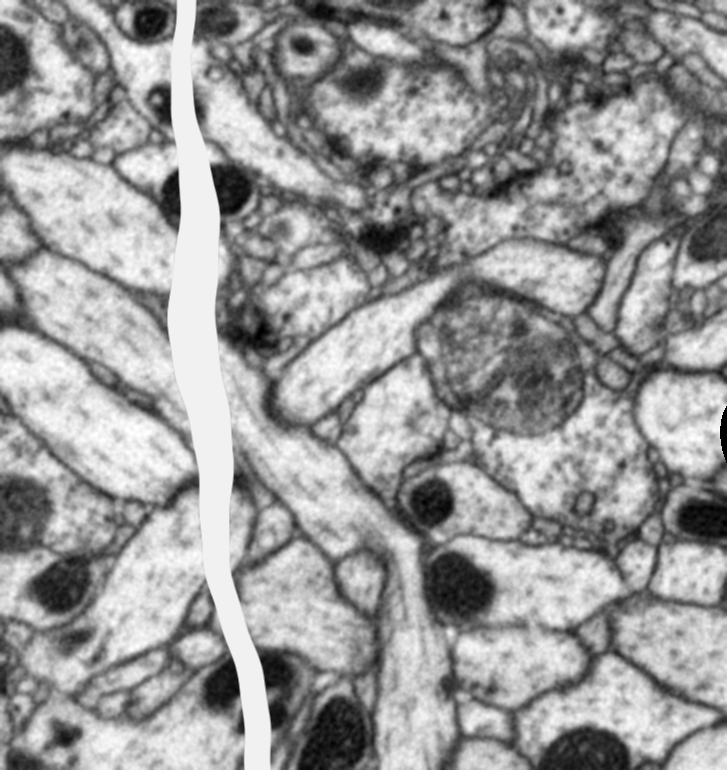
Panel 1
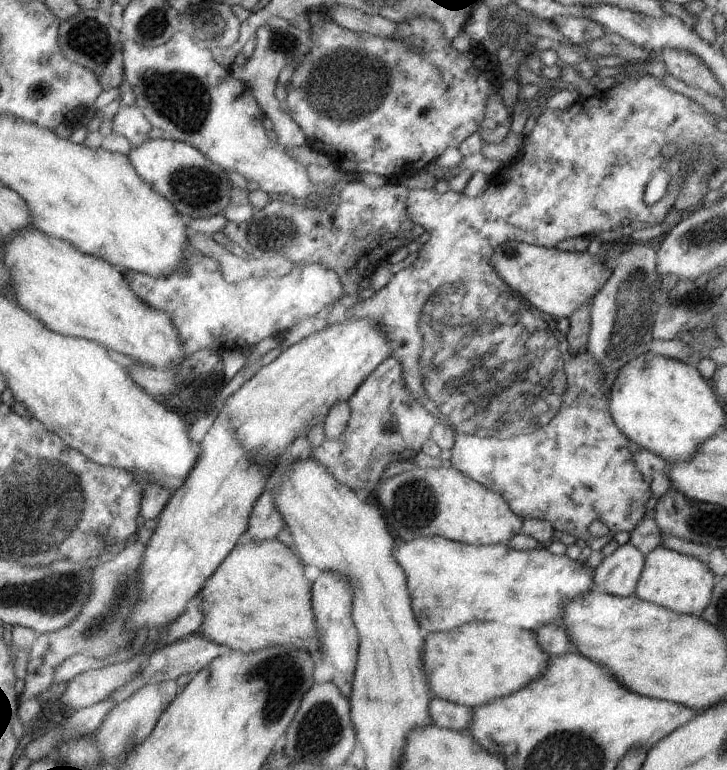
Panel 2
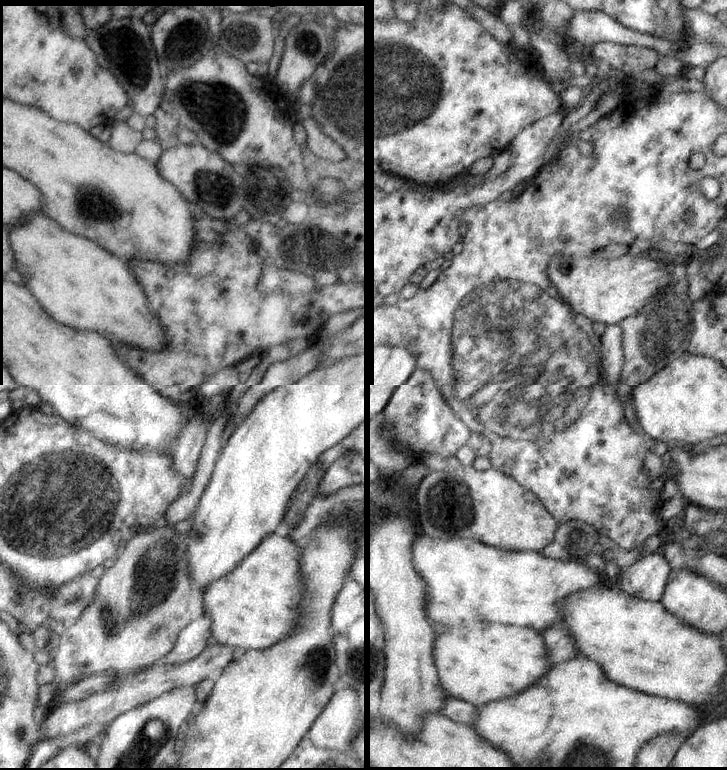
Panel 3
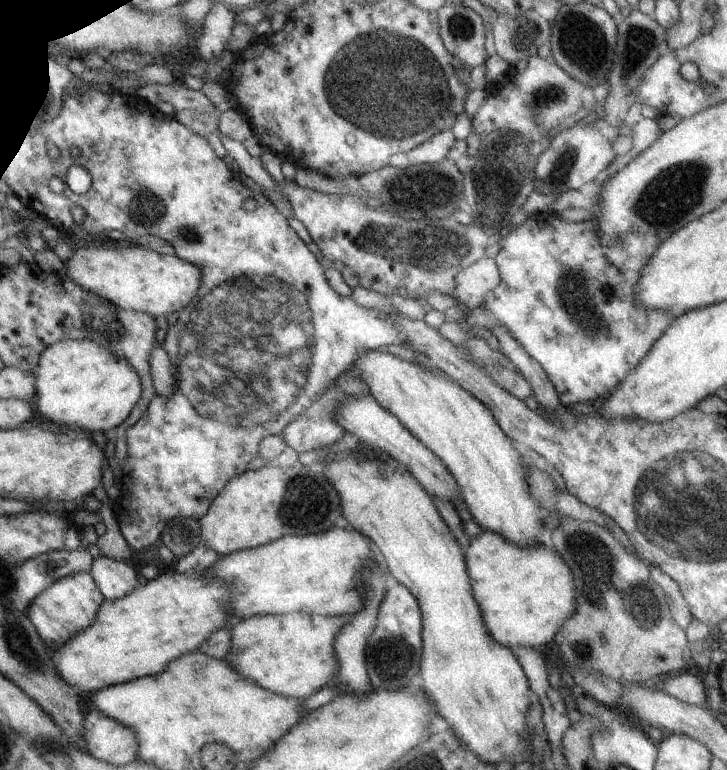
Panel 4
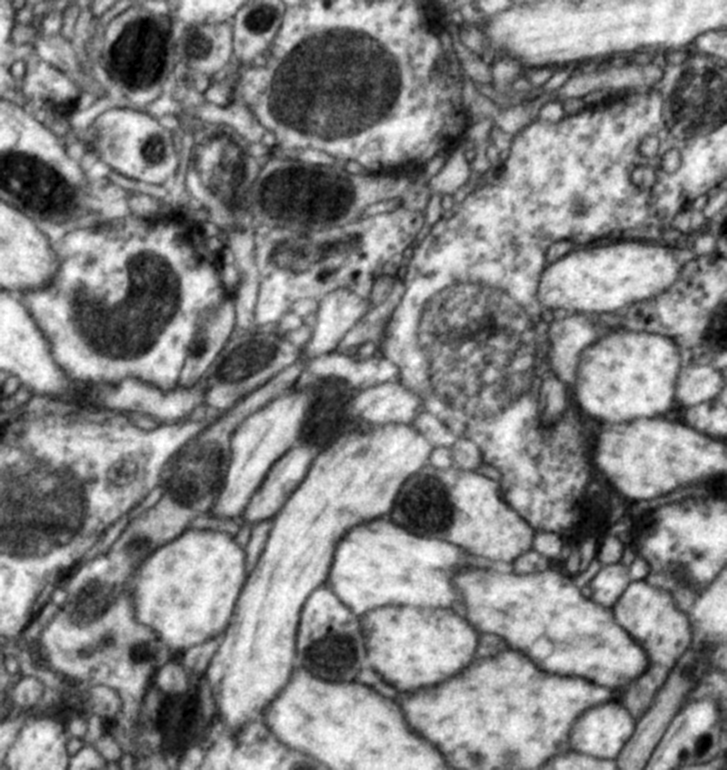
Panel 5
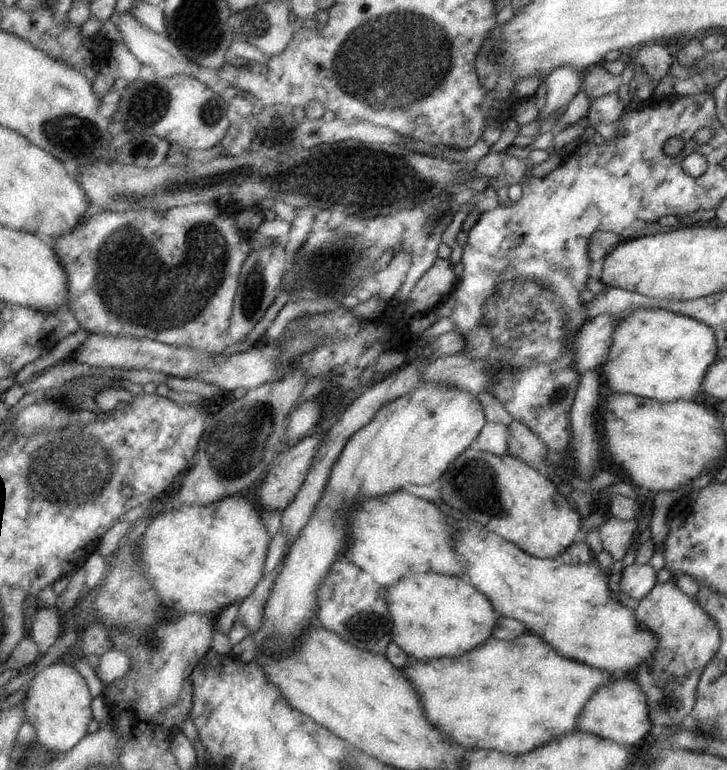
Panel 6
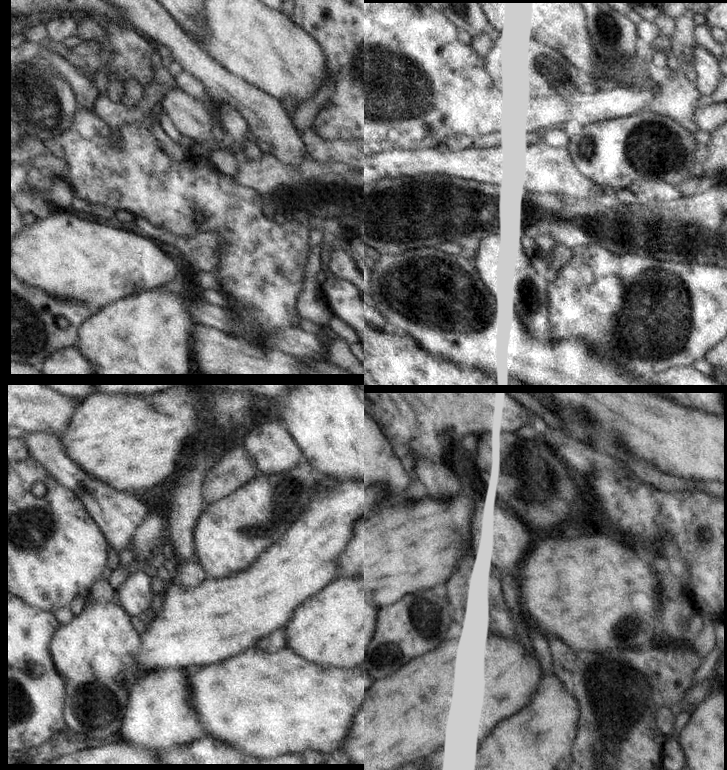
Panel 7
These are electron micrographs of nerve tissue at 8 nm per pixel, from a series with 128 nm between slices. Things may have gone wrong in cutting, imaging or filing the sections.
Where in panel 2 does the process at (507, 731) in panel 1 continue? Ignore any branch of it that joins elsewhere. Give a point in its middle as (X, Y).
(448, 715)

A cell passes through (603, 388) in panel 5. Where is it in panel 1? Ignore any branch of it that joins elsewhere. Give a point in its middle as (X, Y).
(696, 421)

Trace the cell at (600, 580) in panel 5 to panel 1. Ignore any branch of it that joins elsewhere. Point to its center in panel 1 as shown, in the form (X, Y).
(636, 562)

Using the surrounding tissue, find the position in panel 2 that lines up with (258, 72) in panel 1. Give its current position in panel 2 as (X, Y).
(250, 73)

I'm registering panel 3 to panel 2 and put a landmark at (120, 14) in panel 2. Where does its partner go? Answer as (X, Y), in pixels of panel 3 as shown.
(156, 21)

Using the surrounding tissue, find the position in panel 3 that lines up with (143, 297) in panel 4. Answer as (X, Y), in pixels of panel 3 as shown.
(622, 304)

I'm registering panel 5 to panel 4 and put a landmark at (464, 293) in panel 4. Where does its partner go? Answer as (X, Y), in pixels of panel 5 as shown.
(262, 293)

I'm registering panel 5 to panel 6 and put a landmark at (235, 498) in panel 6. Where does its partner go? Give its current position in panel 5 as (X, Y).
(195, 529)

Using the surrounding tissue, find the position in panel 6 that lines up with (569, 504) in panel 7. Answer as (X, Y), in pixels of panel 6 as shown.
(203, 464)

